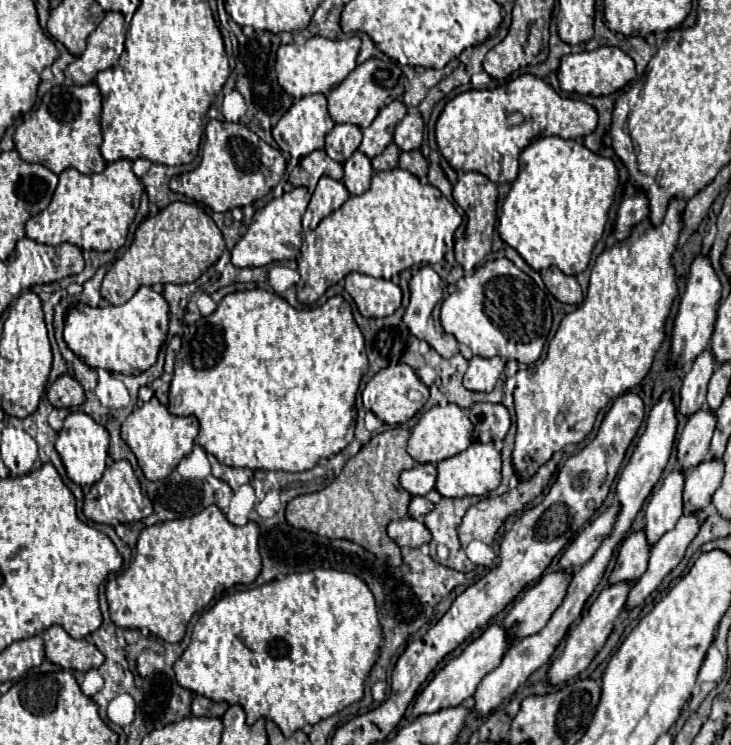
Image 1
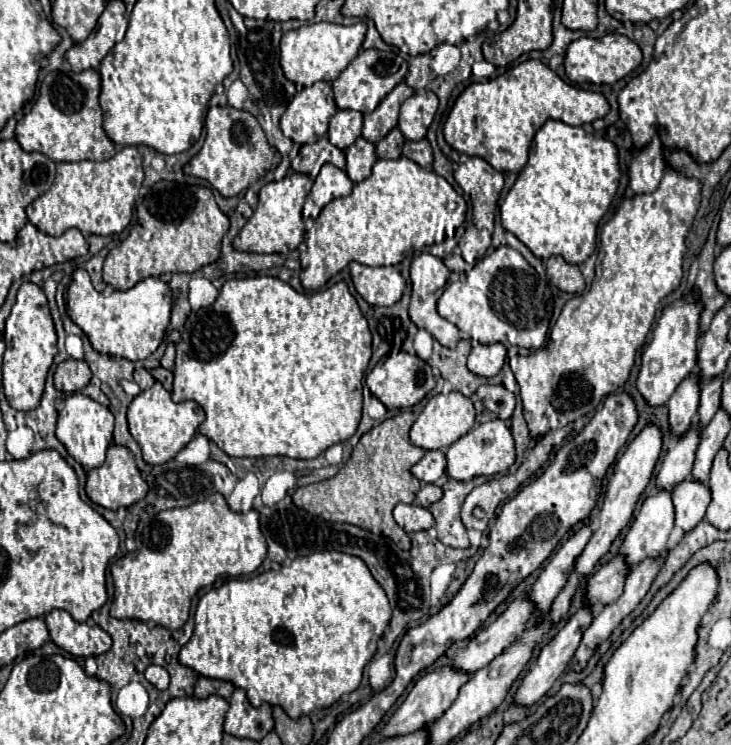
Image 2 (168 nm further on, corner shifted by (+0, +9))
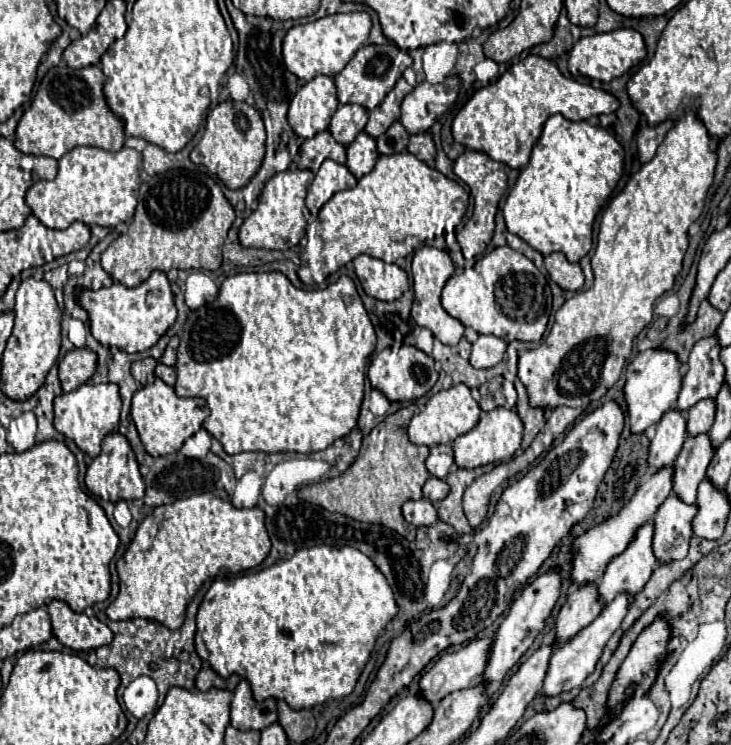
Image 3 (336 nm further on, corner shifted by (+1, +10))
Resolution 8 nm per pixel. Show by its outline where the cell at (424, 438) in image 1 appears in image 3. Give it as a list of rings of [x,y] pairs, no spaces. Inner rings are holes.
[[[452,385],[446,391],[438,391],[436,395],[430,397],[430,401],[426,403],[424,411],[420,411],[418,415],[412,417],[410,425],[408,425],[408,435],[410,441],[416,445],[426,445],[426,447],[434,447],[440,443],[452,443],[458,435],[468,433],[480,419],[482,409],[478,407],[478,403],[472,399],[470,389],[466,385]]]

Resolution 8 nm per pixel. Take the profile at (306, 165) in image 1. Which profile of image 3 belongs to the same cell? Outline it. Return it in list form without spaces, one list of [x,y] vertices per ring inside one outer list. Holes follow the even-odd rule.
[[[322,131],[316,137],[306,139],[295,156],[294,162],[299,169],[308,169],[316,173],[326,159],[332,159],[342,165],[346,163],[346,147],[336,143],[330,131]]]

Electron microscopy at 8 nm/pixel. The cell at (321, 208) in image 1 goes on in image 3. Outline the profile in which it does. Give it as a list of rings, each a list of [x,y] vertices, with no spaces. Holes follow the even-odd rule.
[[[326,159],[320,167],[320,171],[316,173],[310,189],[308,189],[308,197],[306,197],[306,207],[312,215],[316,215],[320,211],[320,207],[338,191],[344,189],[352,189],[356,185],[356,177],[348,171],[346,165],[334,163],[332,159]]]

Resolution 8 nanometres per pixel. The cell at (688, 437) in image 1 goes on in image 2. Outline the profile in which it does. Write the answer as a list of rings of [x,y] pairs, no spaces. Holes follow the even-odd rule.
[[[689,430],[675,446],[665,454],[661,470],[655,476],[657,490],[671,492],[679,482],[687,480],[695,460],[695,442],[699,442],[699,430]]]

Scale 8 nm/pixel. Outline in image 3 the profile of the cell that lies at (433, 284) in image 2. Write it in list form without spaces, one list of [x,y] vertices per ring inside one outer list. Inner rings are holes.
[[[422,247],[414,253],[414,259],[412,259],[412,279],[414,279],[412,317],[420,327],[430,329],[432,335],[444,345],[456,345],[464,333],[464,325],[458,319],[450,317],[440,305],[442,287],[450,279],[452,273],[454,273],[454,263],[446,251],[440,251],[436,247]]]

